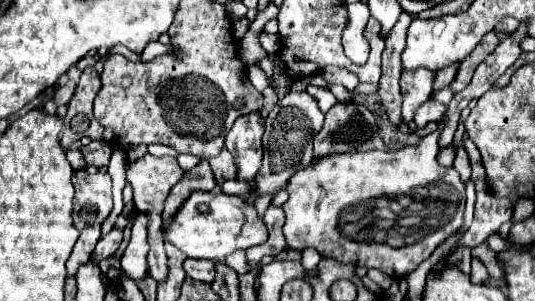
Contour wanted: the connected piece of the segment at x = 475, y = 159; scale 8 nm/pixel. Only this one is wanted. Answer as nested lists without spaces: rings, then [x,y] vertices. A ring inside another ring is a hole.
[[[465,139],[465,147],[471,159],[471,167],[473,167],[473,175],[471,179],[475,181],[475,189],[477,189],[477,203],[475,203],[475,219],[469,225],[469,229],[465,231],[465,235],[457,241],[457,245],[453,249],[459,247],[477,247],[481,245],[491,231],[499,229],[505,221],[509,221],[509,215],[513,213],[513,205],[511,201],[503,201],[503,199],[495,199],[487,185],[485,185],[485,169],[481,163],[481,155],[475,147],[475,143],[471,139]]]

